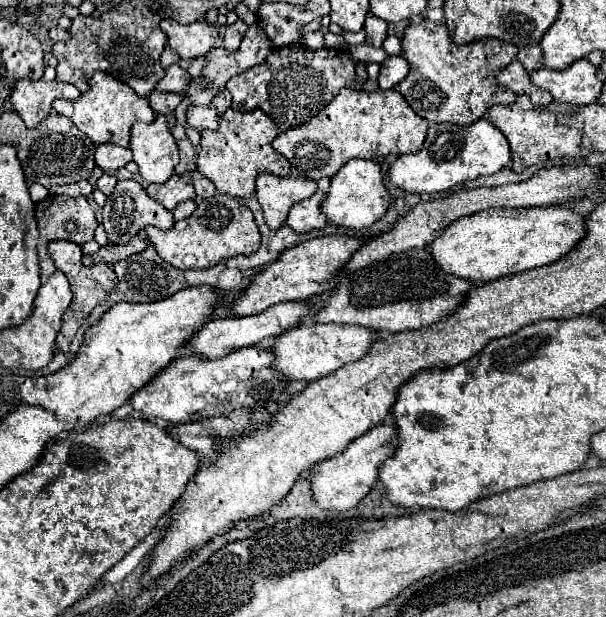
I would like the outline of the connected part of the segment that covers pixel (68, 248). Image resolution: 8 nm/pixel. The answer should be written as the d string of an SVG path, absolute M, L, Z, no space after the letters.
M52 241L48 243L48 253L56 263L56 269L64 271L72 279L72 271L78 271L78 257L82 257L82 249L76 243Z

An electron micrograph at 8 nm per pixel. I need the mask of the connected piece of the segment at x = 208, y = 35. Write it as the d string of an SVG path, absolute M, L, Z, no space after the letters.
M170 17L160 21L162 31L168 35L168 47L180 55L180 59L204 57L218 41L218 27L204 21L180 25Z

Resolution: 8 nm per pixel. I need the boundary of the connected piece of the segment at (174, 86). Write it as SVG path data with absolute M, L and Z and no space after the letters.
M170 65L168 69L166 69L166 75L164 75L164 79L160 79L158 83L156 83L156 89L158 91L176 91L176 93L184 93L184 87L188 87L188 83L190 83L190 75L182 69L182 67L178 67L178 65Z

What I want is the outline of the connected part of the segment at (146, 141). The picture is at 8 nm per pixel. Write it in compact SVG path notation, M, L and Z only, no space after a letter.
M156 115L154 123L136 123L130 139L132 159L146 183L164 183L178 163L178 147L166 127L166 117Z

